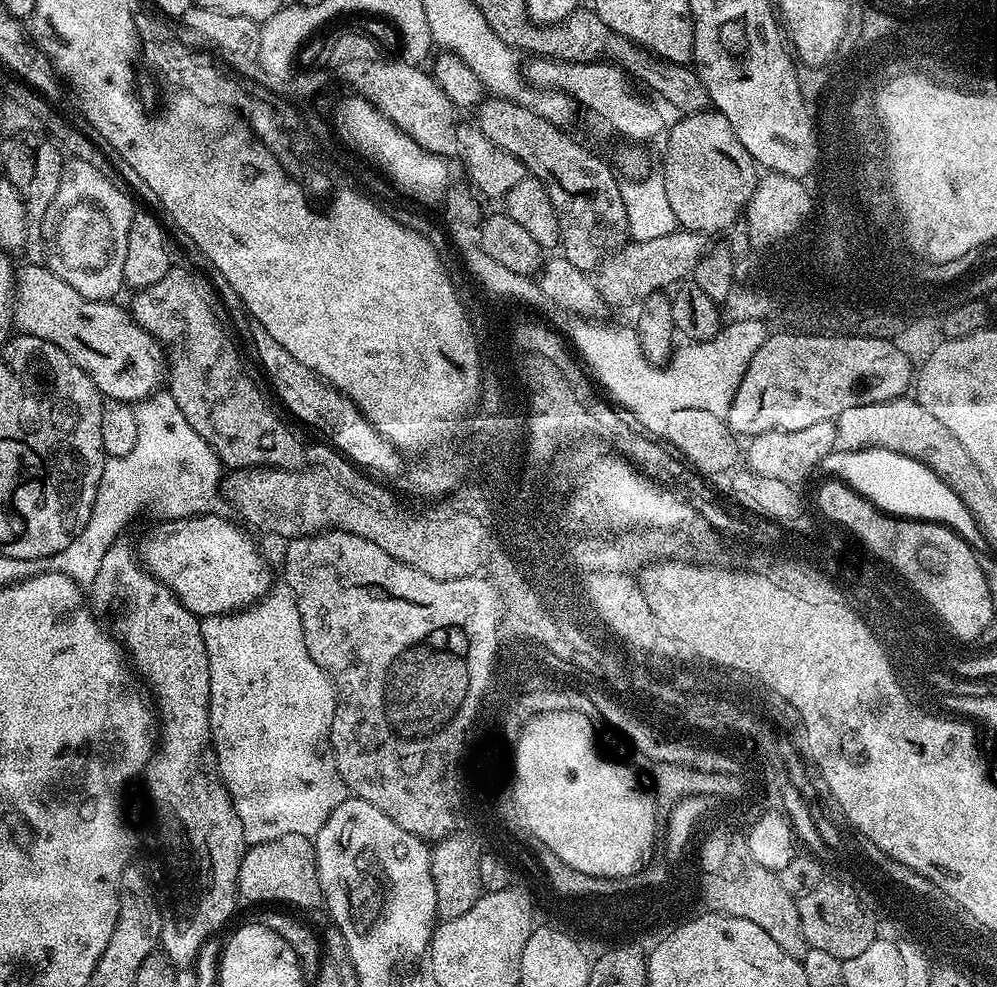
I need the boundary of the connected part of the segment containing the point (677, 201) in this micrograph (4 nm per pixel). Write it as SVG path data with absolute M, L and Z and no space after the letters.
M715 110L690 112L679 117L676 125L666 132L668 145L664 148L664 190L662 197L670 202L677 225L686 232L723 233L741 219L758 181L758 165L746 146L738 142L738 134L726 122L723 114Z

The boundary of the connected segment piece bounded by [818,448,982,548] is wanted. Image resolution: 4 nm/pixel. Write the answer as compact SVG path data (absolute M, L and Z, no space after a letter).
M881 448L833 450L822 460L818 470L824 476L841 479L889 515L940 523L958 533L973 548L981 545L981 531L962 500L933 471L914 459Z

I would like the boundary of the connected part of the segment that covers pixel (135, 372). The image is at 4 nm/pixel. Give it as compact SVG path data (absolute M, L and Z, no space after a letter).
M25 263L22 268L16 272L14 324L23 335L54 342L54 346L61 348L92 379L101 396L109 400L139 402L147 400L159 389L156 387L160 379L166 376L165 349L159 340L138 326L127 307L119 308L112 300L91 300L78 294L74 286L62 282L62 278L58 278L58 274L54 274L45 265Z

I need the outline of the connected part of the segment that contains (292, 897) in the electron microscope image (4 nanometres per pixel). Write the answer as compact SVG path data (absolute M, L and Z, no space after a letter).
M282 834L282 838L251 845L241 855L236 886L243 899L277 900L277 905L297 904L300 908L312 908L319 900L321 903L313 841L302 834Z

